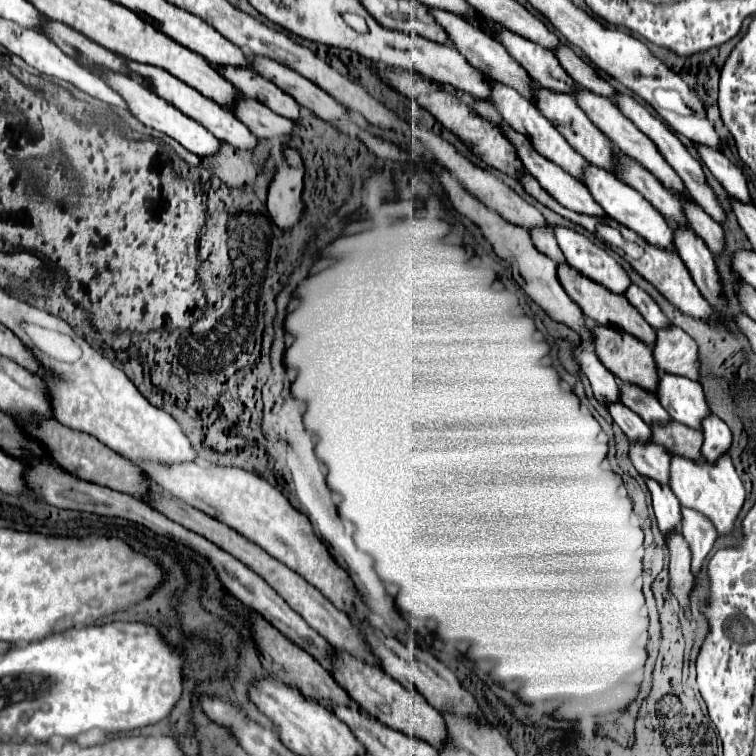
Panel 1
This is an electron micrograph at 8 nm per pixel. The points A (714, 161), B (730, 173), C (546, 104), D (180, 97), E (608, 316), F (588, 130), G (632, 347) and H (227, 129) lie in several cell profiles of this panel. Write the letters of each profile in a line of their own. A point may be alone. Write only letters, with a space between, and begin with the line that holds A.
A B
C F
D H
E
G

